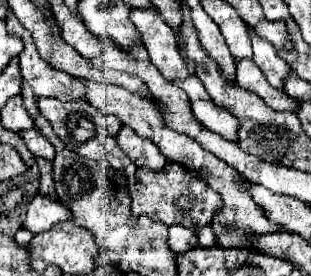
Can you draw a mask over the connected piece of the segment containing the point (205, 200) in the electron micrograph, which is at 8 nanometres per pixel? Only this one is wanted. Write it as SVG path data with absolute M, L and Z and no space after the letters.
M166 162L166 168L150 172L148 168L138 168L136 176L128 178L128 192L132 198L134 216L146 214L152 220L160 220L166 226L184 226L200 230L210 224L212 216L222 208L222 198L204 180L186 174L186 168L176 162Z

